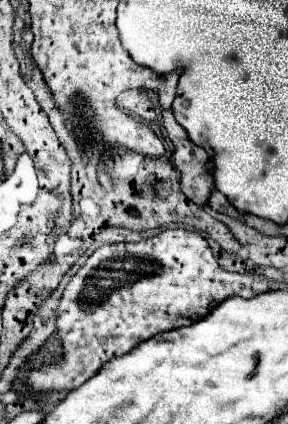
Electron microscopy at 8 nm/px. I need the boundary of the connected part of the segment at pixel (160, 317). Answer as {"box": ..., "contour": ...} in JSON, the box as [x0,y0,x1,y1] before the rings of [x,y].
{"box":[24,229,268,393],"contour":[[[166,229],[160,235],[154,235],[138,243],[114,243],[96,249],[88,261],[78,269],[64,289],[64,295],[56,313],[56,335],[62,343],[60,361],[32,367],[26,371],[24,387],[30,387],[32,393],[60,393],[72,391],[88,381],[106,361],[130,353],[142,341],[172,331],[178,327],[190,325],[204,319],[212,309],[216,309],[228,297],[256,297],[268,289],[260,285],[256,277],[238,275],[224,271],[216,257],[212,255],[206,239],[194,231],[186,229]]]}

